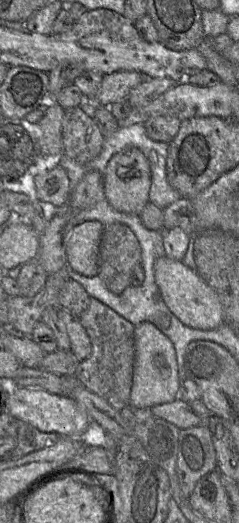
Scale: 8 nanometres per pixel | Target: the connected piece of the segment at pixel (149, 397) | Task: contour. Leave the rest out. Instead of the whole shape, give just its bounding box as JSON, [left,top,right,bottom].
[129,322,179,409]

